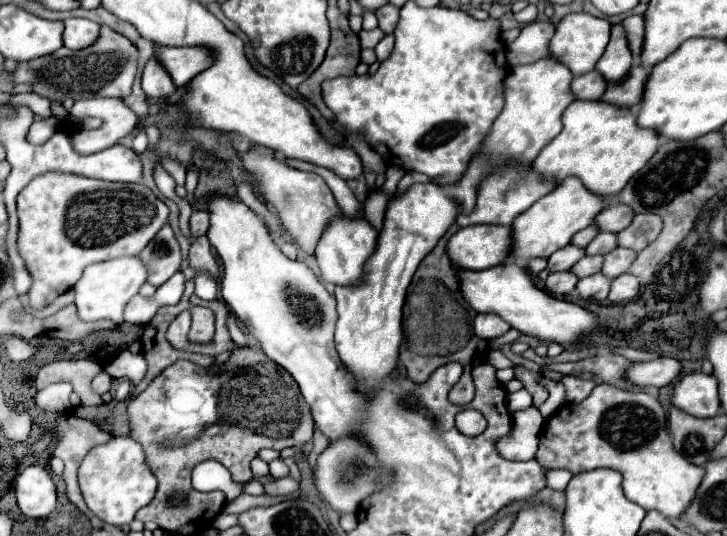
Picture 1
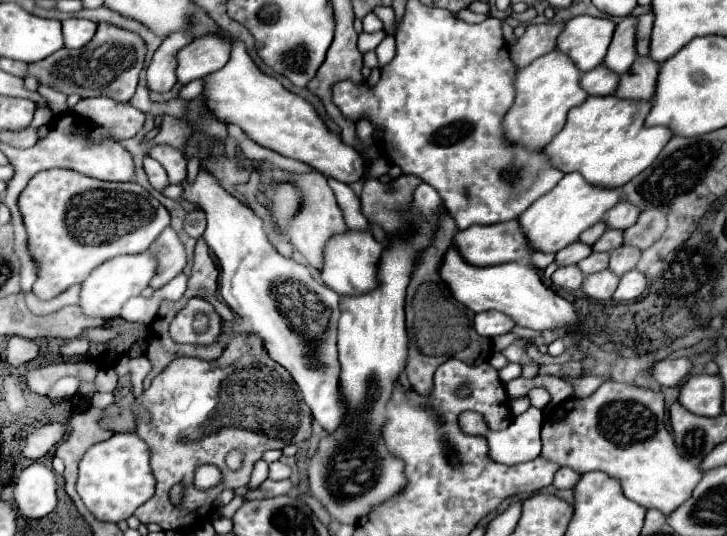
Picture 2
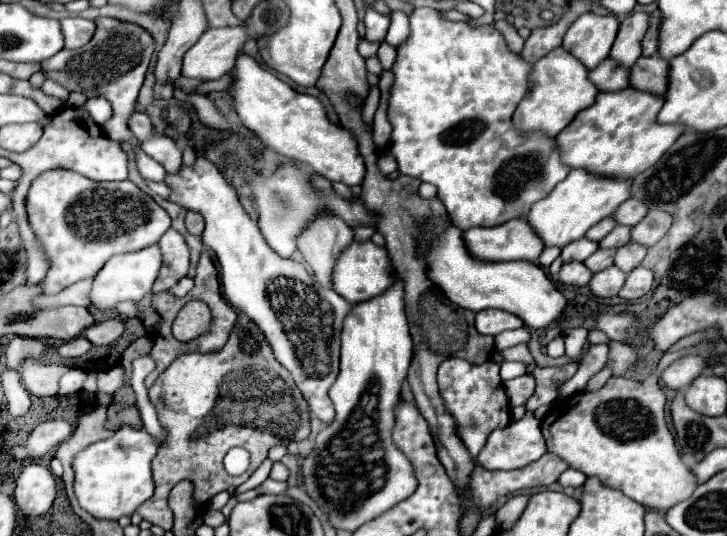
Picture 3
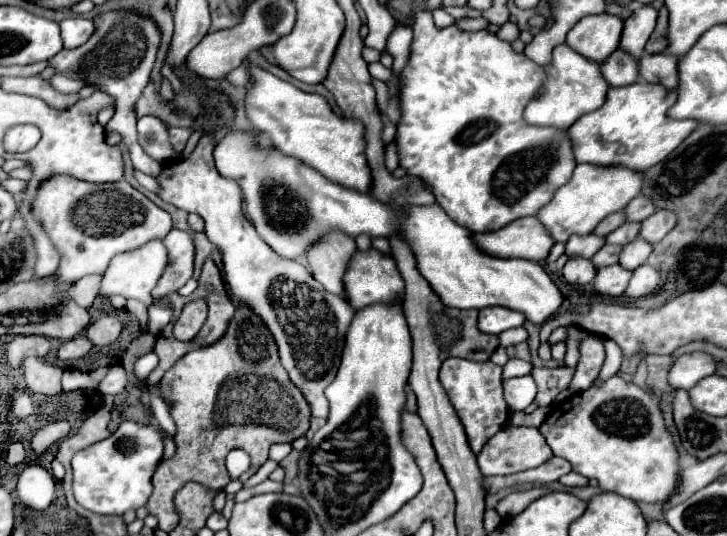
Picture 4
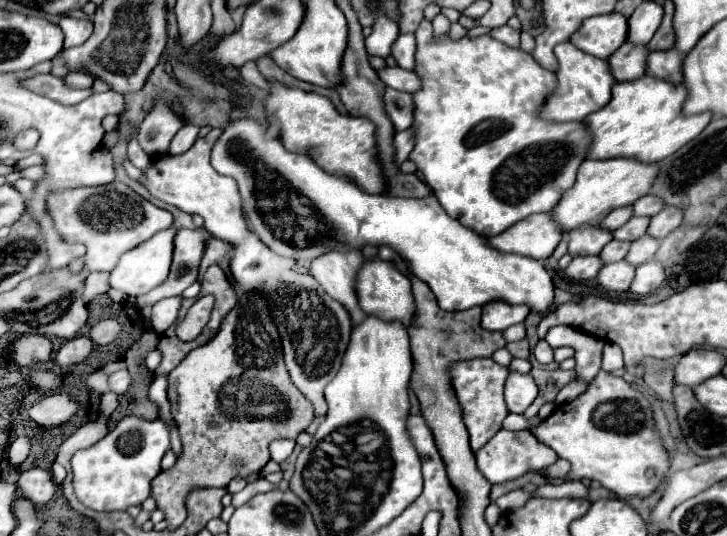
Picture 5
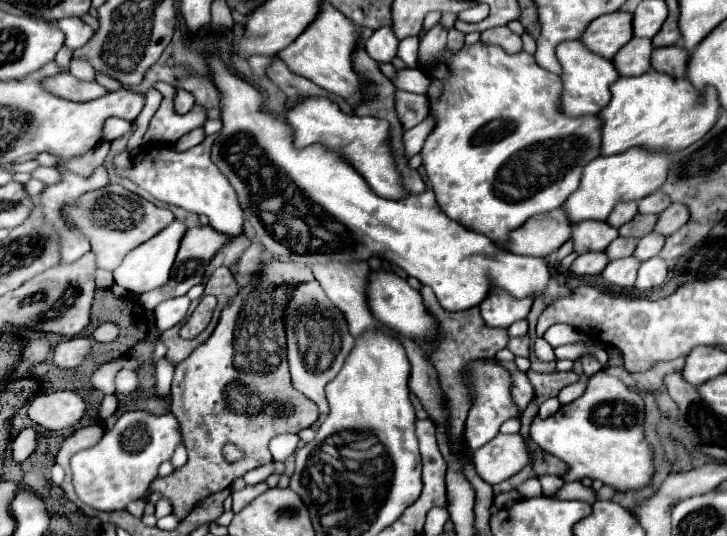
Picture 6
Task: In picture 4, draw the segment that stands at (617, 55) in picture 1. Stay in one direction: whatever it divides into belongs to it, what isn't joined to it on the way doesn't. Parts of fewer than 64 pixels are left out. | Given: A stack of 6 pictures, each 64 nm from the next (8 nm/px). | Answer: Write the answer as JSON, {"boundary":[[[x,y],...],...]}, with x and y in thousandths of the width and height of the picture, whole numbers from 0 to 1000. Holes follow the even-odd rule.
{"boundary":[[[883,11],[878,15],[861,41],[858,41],[858,60],[853,75],[853,90],[858,90],[864,101],[880,108],[886,82],[891,78],[900,49],[902,49],[905,19],[897,11]]]}

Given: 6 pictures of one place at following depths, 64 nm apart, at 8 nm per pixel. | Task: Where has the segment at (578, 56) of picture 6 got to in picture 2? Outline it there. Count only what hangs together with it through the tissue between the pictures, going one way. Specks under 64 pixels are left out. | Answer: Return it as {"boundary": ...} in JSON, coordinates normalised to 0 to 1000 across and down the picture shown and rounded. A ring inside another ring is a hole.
{"boundary":[[[770,93],[754,97],[735,112],[729,123],[718,127],[710,146],[710,187],[693,220],[696,254],[707,269],[721,269],[724,276],[748,276],[779,231],[781,205],[806,190],[809,172],[798,160],[801,134],[792,119]]]}

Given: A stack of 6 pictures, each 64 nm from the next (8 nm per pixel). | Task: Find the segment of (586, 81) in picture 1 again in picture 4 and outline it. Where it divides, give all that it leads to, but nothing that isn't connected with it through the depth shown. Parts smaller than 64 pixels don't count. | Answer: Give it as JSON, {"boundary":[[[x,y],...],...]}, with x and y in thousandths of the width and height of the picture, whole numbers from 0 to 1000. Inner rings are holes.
{"boundary":[[[847,93],[828,116],[828,138],[839,160],[861,160],[878,153],[878,112],[858,93]]]}

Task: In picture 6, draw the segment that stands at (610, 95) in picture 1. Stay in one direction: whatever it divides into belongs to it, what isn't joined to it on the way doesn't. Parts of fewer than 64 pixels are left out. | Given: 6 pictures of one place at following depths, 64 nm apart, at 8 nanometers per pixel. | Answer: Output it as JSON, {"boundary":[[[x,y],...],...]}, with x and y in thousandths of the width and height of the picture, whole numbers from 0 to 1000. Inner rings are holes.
{"boundary":[[[913,86],[897,97],[897,127],[905,134],[916,134],[919,142],[941,146],[946,123],[946,93],[938,86]]]}

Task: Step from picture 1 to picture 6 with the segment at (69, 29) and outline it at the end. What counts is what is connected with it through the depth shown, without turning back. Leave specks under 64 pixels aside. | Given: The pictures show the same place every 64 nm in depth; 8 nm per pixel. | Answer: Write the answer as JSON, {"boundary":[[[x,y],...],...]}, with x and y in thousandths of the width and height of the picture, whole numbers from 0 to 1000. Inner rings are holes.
{"boundary":[[[88,34],[88,37],[80,37],[80,49],[83,56],[88,60],[91,67],[91,86],[105,93],[105,90],[113,90],[129,63],[129,56],[113,41],[110,34]]]}

